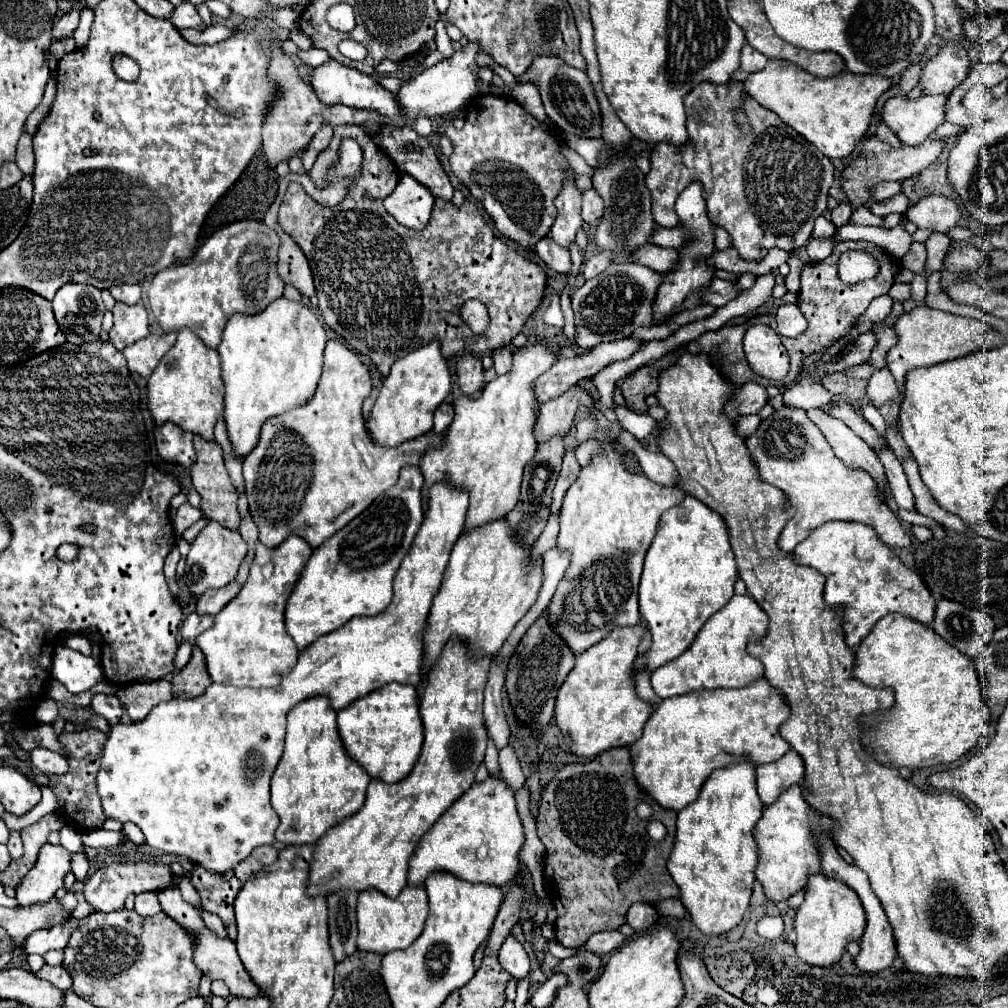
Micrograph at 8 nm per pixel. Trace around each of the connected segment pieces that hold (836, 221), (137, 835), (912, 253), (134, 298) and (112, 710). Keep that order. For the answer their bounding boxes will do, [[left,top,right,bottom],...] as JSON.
[[832,204,852,228],[124,822,146,844],[902,242,926,274],[110,284,140,304],[90,694,124,726]]

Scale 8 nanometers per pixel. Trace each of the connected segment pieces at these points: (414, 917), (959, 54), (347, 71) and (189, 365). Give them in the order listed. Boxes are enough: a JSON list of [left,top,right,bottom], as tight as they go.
[[356,886,428,954],[920,44,970,94],[308,60,398,116],[148,328,224,440]]

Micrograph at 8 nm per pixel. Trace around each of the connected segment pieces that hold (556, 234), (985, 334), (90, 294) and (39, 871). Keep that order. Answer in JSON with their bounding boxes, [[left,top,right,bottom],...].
[[550,172,582,248],[886,306,1004,388],[52,284,104,344],[16,844,70,906]]

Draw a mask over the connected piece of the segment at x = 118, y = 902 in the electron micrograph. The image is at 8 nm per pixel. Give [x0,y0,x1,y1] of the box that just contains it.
[84,862,172,912]

